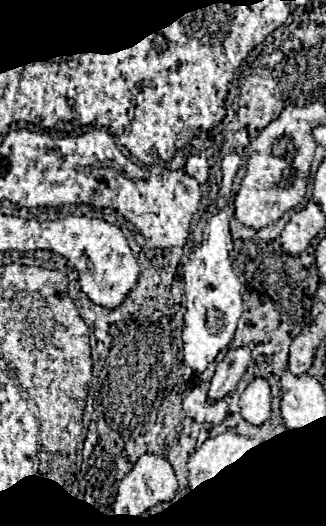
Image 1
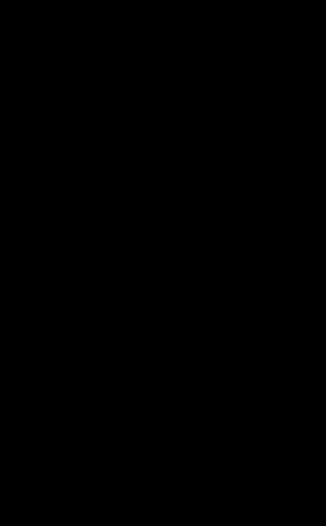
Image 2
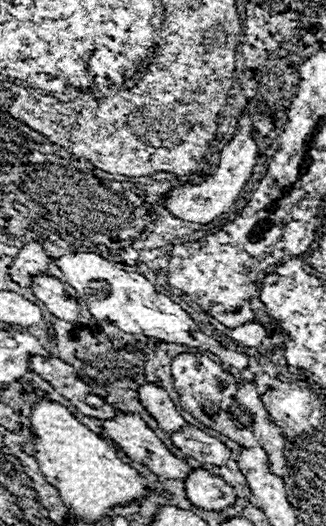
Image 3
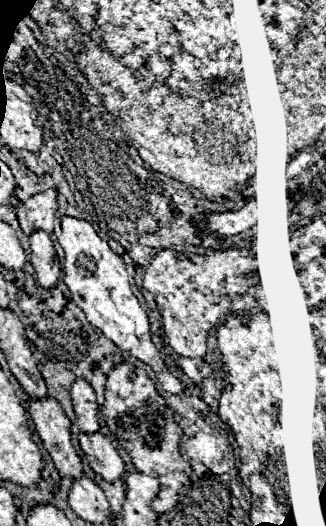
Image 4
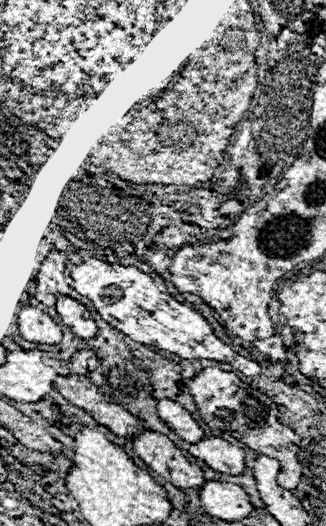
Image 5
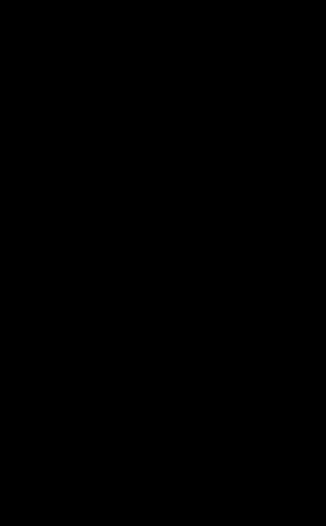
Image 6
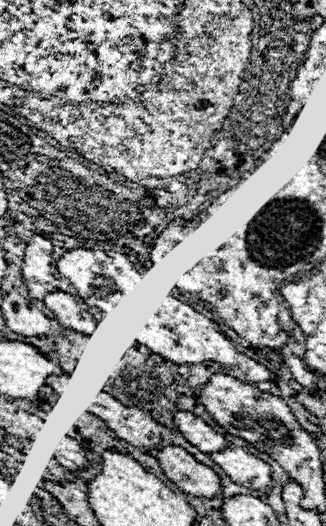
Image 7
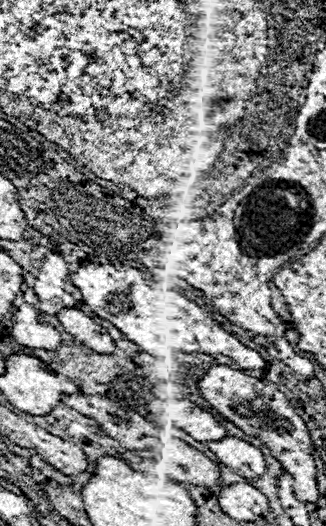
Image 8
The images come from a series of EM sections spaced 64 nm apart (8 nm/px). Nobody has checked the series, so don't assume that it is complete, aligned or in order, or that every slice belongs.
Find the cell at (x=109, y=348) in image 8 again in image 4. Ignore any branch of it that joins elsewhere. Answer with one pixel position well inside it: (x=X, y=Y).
(x=48, y=273)

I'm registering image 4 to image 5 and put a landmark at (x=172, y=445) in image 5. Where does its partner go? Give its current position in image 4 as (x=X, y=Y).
(x=71, y=431)

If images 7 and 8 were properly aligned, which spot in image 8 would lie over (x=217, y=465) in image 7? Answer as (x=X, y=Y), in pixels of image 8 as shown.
(x=209, y=452)

